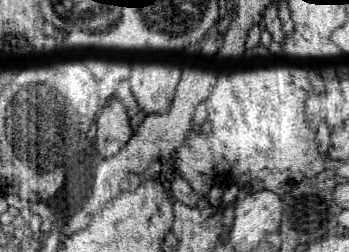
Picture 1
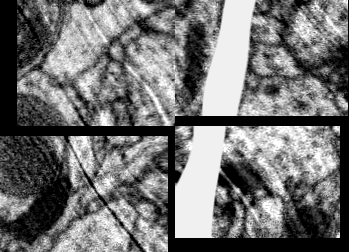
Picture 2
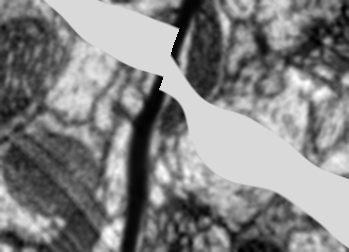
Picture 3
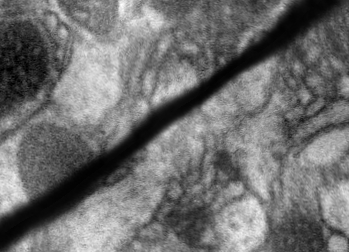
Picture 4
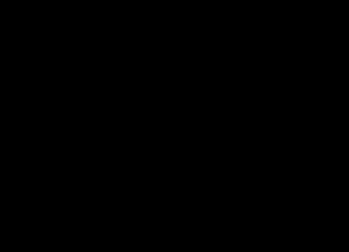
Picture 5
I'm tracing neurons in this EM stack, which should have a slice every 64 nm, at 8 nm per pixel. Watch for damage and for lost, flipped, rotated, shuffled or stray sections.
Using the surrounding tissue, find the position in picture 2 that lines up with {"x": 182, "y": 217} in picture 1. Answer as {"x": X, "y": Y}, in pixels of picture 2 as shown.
{"x": 145, "y": 228}

